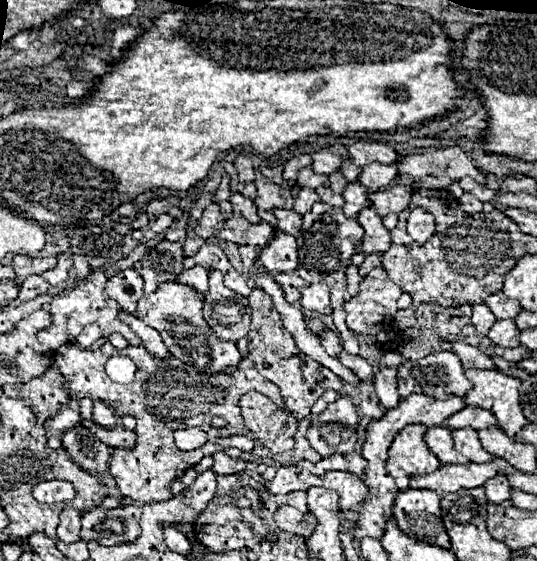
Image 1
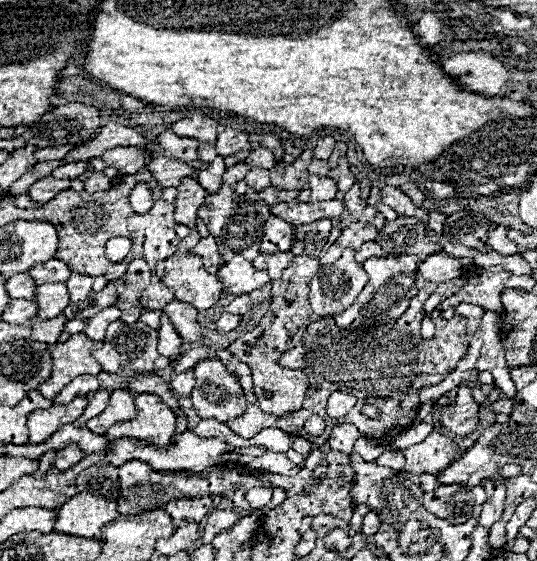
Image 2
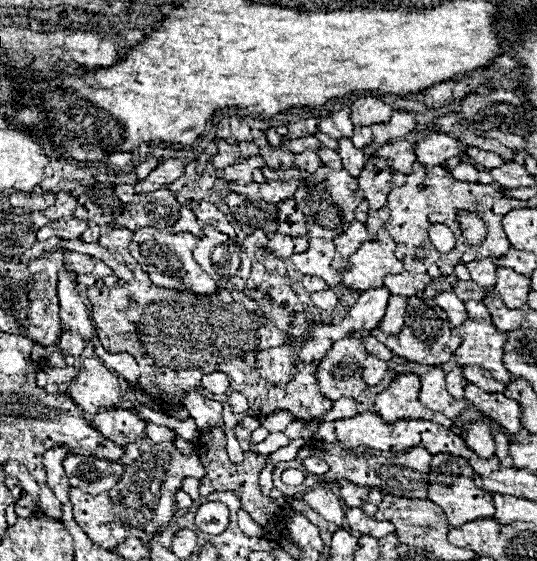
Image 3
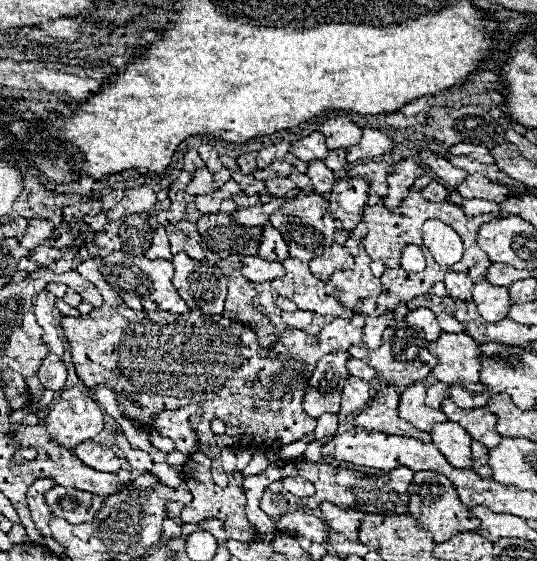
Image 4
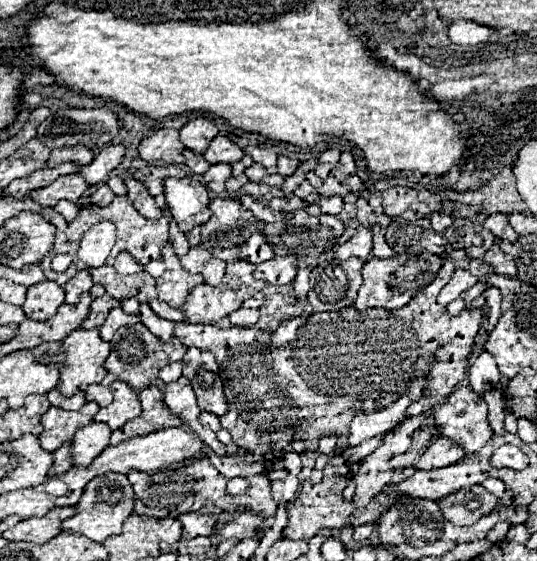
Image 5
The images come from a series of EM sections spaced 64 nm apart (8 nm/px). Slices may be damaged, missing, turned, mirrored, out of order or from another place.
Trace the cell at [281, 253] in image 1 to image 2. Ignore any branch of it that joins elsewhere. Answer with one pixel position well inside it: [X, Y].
[279, 236]

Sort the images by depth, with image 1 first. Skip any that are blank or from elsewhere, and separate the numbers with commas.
1, 2, 3, 4, 5

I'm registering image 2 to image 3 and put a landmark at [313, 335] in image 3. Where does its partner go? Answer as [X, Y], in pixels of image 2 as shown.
[244, 356]

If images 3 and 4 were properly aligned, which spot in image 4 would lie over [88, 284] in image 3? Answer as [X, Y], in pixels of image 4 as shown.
[65, 314]

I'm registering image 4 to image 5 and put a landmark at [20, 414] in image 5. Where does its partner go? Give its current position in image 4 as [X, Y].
[516, 414]

